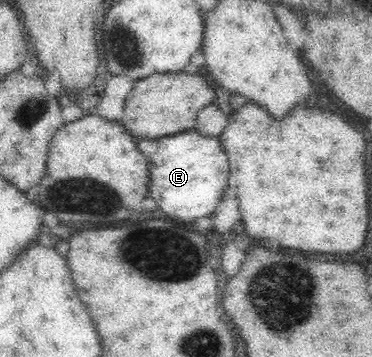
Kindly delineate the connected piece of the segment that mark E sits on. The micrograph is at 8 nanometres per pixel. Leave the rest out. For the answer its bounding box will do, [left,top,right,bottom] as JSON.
[147,130,229,222]

